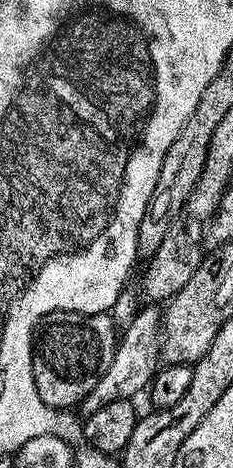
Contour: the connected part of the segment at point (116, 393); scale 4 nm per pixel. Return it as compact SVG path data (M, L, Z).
M154 307L139 308L136 319L132 319L132 327L121 330L117 338L113 361L108 370L100 377L100 381L80 403L82 411L92 413L105 404L118 401L133 400L137 394L142 394L149 388L155 373L160 367L160 339L162 338L162 313Z

